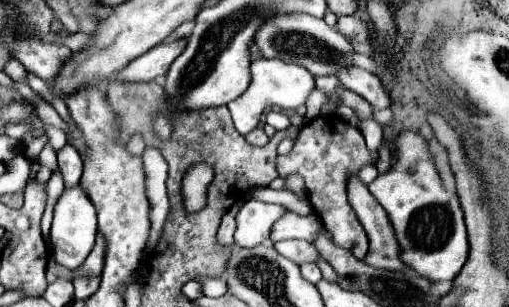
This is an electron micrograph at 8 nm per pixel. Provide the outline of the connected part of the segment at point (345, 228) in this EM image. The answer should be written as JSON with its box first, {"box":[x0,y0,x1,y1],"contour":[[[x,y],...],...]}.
{"box":[277,115,375,259],"contour":[[[321,115],[321,121],[309,121],[301,127],[299,139],[293,149],[285,157],[277,157],[279,177],[287,177],[287,173],[299,173],[305,179],[309,201],[323,221],[325,229],[333,235],[333,241],[351,251],[357,259],[365,259],[369,251],[367,235],[357,221],[355,211],[347,203],[347,175],[358,174],[363,165],[375,163],[375,155],[371,155],[365,147],[365,139],[359,129],[347,127],[347,123],[337,121],[337,115]]]}

